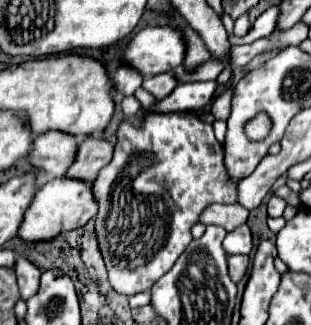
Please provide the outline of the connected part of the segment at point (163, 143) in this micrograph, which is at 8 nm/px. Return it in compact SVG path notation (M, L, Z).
M173 112L147 116L141 128L133 128L131 124L119 126L113 160L93 182L93 194L99 204L95 232L109 282L119 294L133 296L149 290L167 270L171 270L179 254L183 254L191 242L191 226L199 222L199 216L209 204L237 202L237 184L231 182L225 170L223 144L217 142L213 126L199 120L193 112Z

